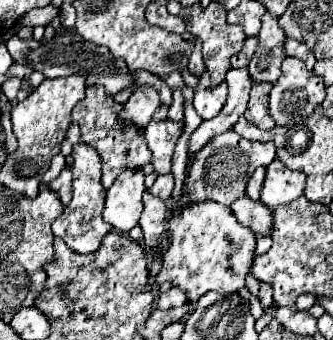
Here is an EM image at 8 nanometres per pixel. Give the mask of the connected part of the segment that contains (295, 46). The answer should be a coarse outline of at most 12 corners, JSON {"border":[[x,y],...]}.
{"border":[[296,39],[286,41],[286,55],[314,67],[314,53]]}

